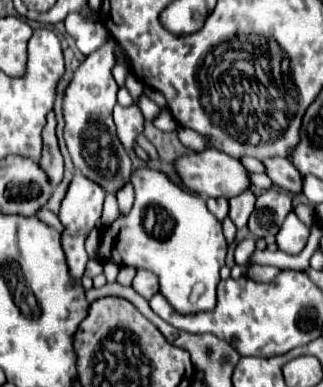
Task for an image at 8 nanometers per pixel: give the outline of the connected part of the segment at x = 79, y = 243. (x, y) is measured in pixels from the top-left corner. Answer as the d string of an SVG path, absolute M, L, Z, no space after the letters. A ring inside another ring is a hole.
M76 173L70 187L68 187L68 193L66 193L64 201L62 201L62 207L60 207L60 213L58 213L58 217L60 217L62 225L64 225L62 247L64 247L64 253L68 257L68 267L70 267L70 273L74 275L74 279L80 279L84 275L84 267L88 263L88 253L84 249L84 241L86 241L88 233L100 221L104 197L106 197L106 193L102 191L102 187L98 187L94 181L86 179L82 173Z

